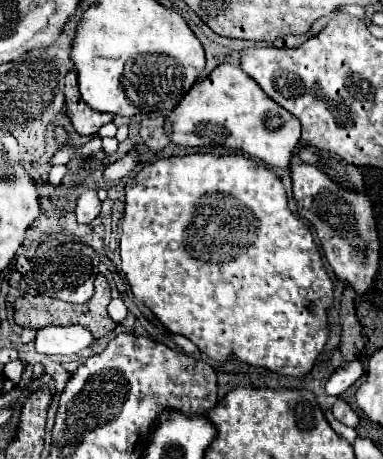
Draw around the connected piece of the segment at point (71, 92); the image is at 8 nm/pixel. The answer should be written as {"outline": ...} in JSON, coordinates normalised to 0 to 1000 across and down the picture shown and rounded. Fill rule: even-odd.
{"outline":[[[185,153],[170,166],[170,227],[175,227],[175,248],[191,266],[191,279],[211,292],[211,296],[243,296],[253,292],[253,283],[290,266],[300,253],[295,248],[274,248],[274,244],[253,244],[243,235],[232,235],[206,205],[201,192],[201,157]]]}

